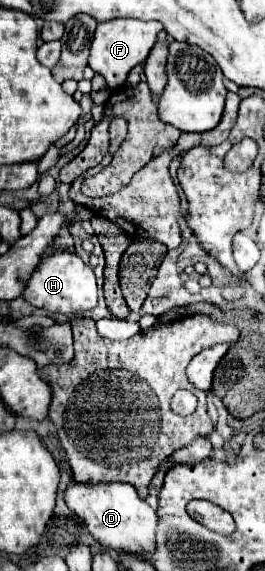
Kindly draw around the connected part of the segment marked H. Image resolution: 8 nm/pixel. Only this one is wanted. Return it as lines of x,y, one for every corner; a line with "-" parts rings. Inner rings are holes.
55,251
41,259
21,295
29,305
51,313
87,313
97,305
95,273
73,251

